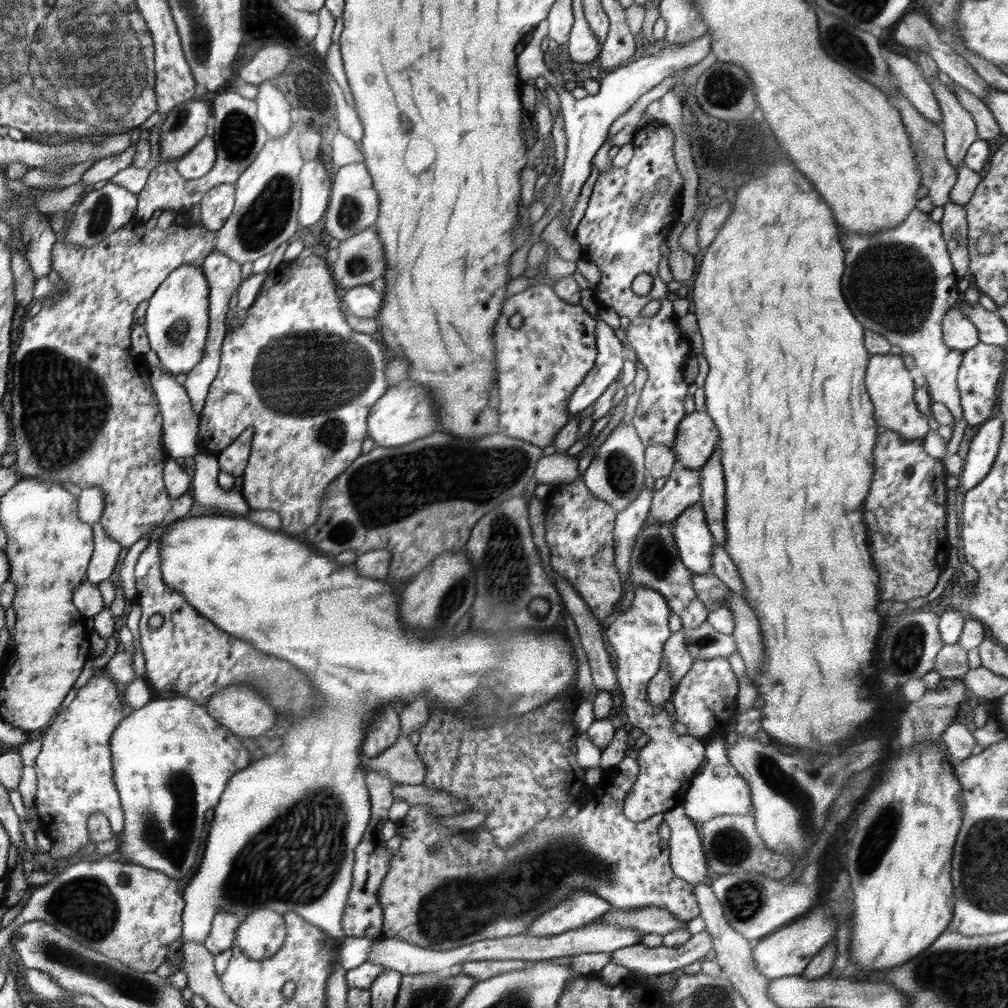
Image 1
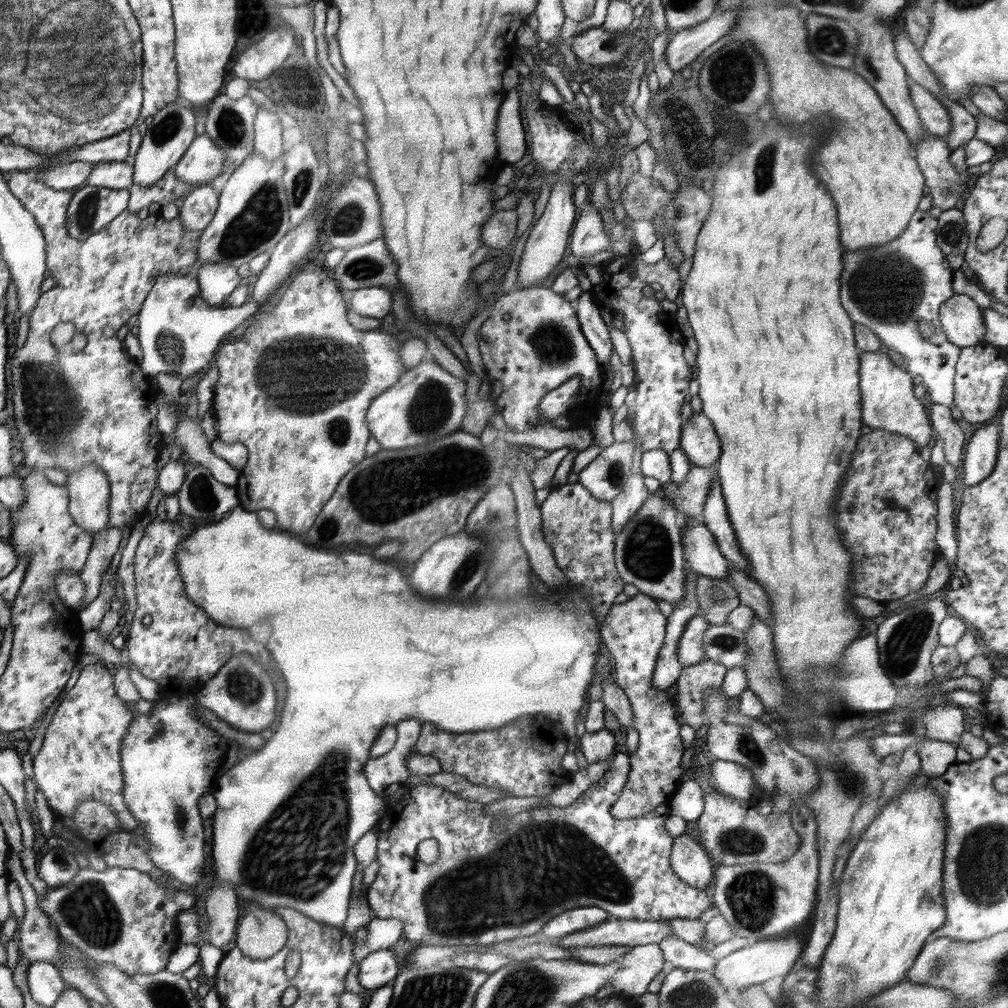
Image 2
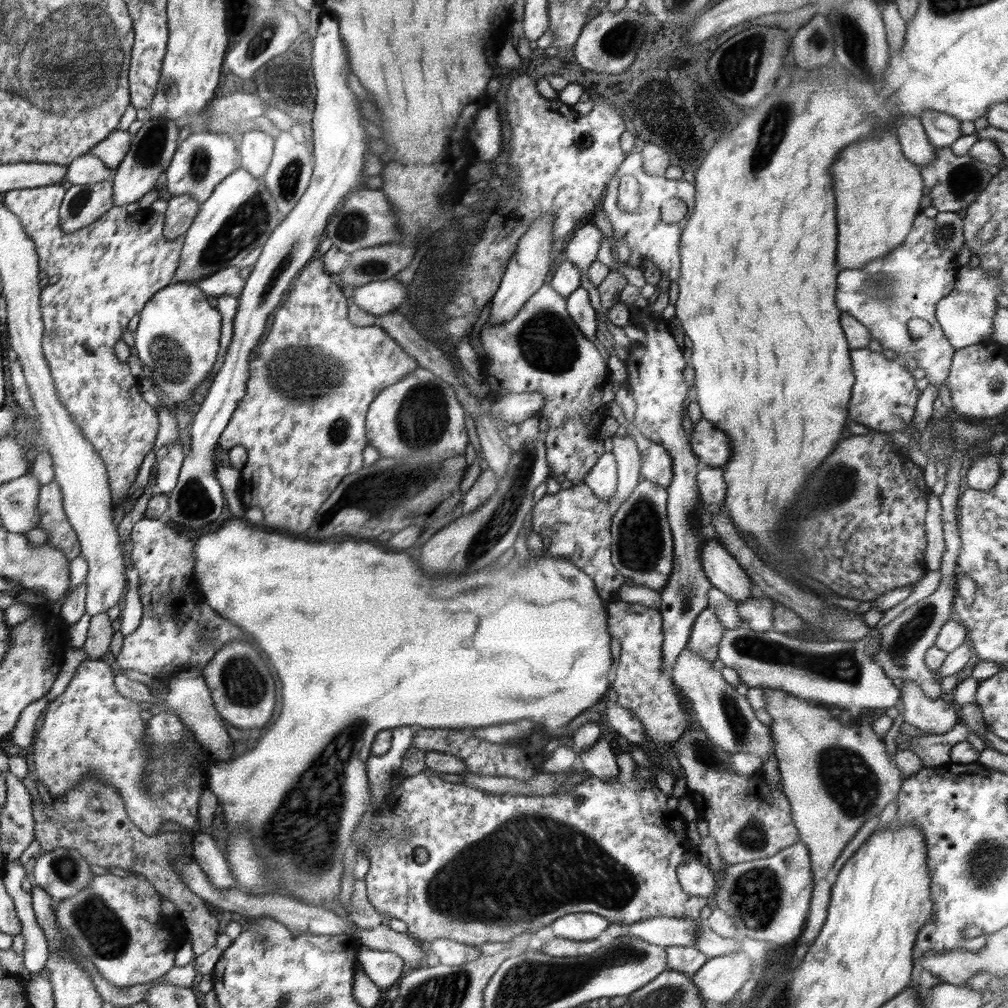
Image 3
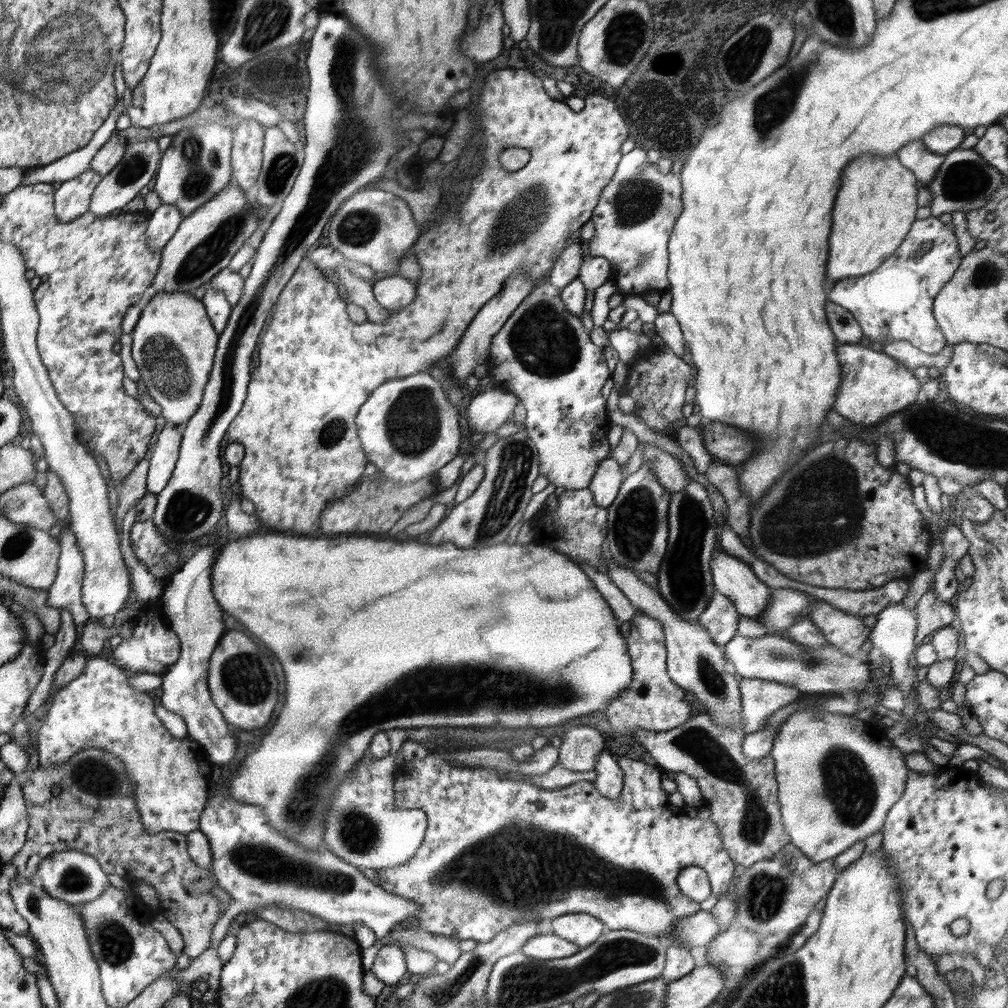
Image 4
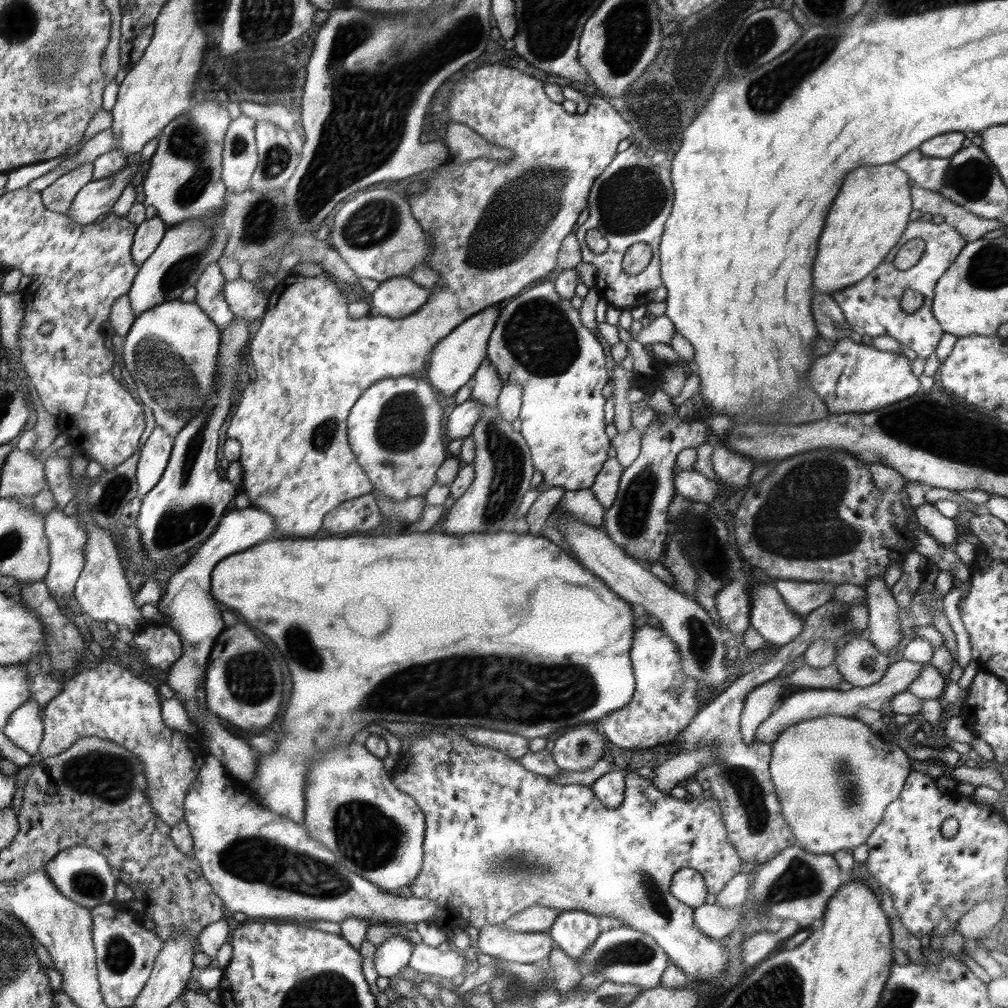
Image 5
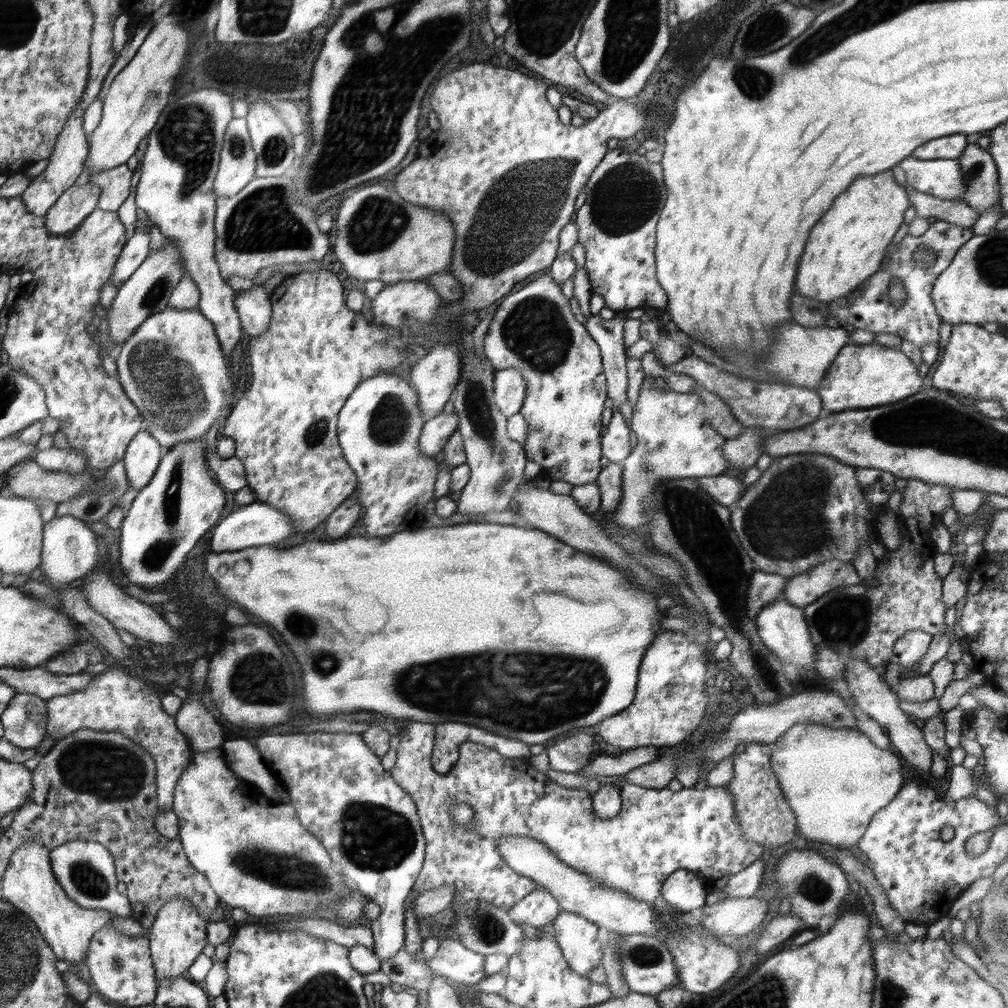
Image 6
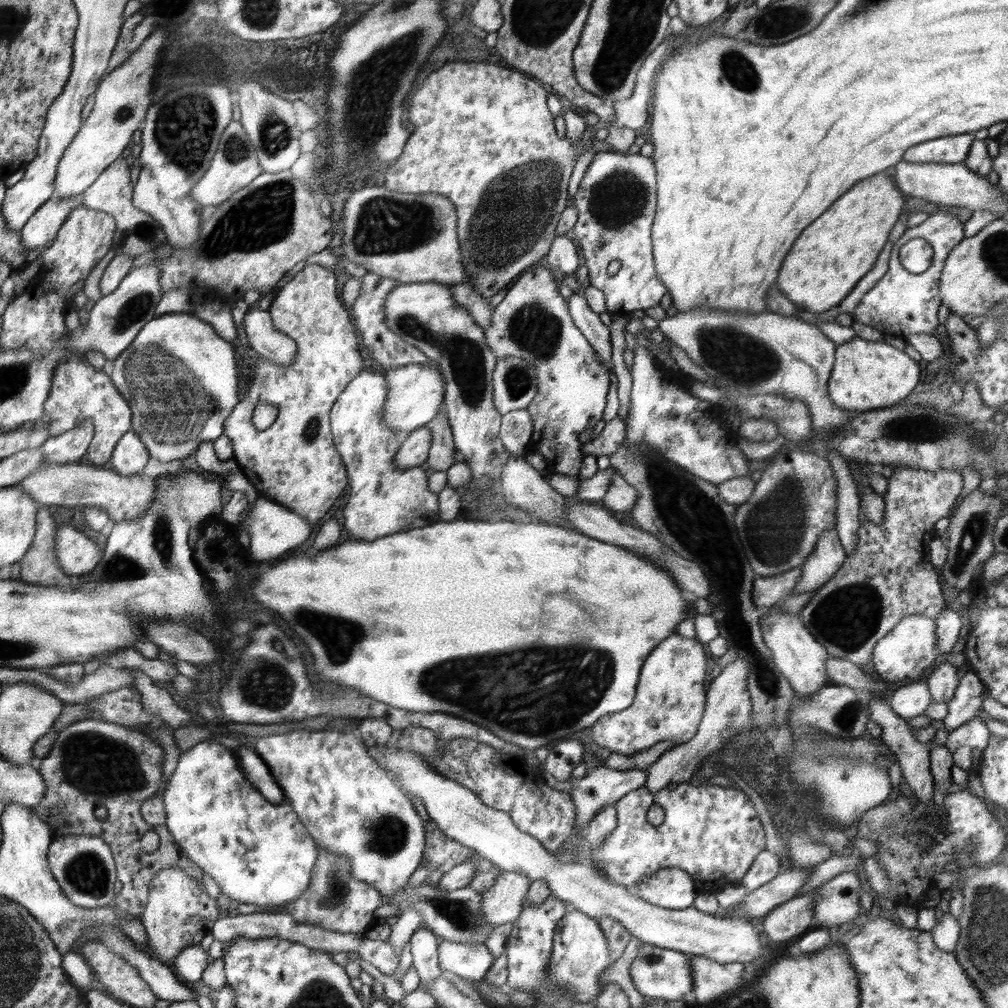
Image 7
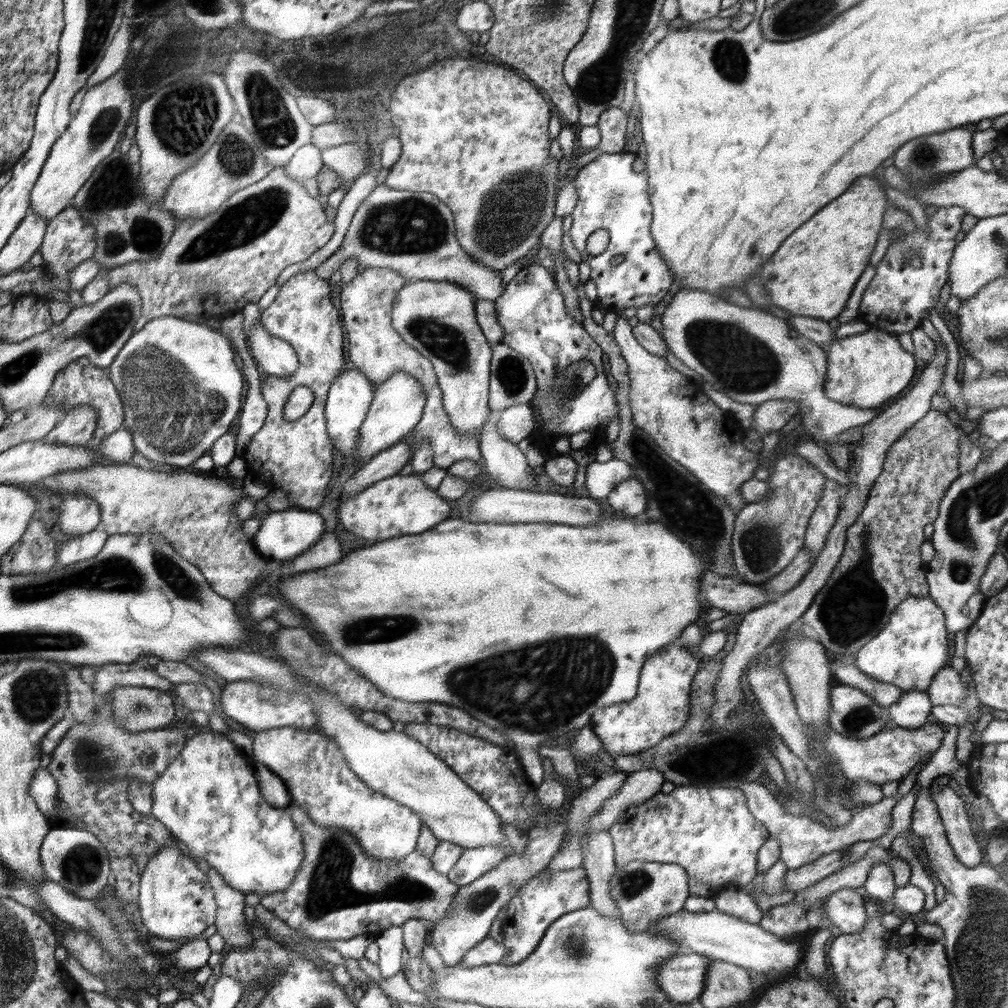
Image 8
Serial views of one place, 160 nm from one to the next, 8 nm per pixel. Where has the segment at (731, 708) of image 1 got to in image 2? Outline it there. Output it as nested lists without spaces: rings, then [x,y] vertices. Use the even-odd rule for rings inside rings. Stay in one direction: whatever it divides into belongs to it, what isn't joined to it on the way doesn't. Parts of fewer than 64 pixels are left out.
[[[708,659],[683,667],[675,682],[677,693],[674,701],[682,724],[688,724],[696,731],[704,724],[705,690],[713,688],[721,692],[726,671],[723,664]]]

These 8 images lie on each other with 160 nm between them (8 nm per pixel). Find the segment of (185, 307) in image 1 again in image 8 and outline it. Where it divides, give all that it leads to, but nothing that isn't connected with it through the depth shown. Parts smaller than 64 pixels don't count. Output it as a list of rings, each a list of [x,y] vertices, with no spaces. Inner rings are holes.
[[[163,316],[140,322],[139,327],[132,333],[132,337],[128,338],[124,347],[116,355],[116,359],[114,359],[112,365],[108,367],[109,380],[116,387],[123,404],[123,427],[132,434],[135,451],[140,452],[142,456],[157,464],[172,464],[172,466],[188,467],[197,458],[200,458],[201,454],[208,451],[218,438],[228,433],[232,423],[236,422],[239,418],[240,410],[242,409],[242,392],[244,392],[245,377],[234,361],[236,352],[229,338],[224,337],[220,331],[214,330],[207,324],[197,323],[195,320],[175,316]]]

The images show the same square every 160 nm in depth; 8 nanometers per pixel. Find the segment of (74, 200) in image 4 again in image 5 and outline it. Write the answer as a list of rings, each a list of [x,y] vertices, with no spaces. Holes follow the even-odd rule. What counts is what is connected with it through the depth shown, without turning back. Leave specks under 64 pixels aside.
[[[84,162],[57,178],[54,184],[40,192],[44,206],[52,212],[66,215],[78,191],[92,181],[92,170],[92,162]]]

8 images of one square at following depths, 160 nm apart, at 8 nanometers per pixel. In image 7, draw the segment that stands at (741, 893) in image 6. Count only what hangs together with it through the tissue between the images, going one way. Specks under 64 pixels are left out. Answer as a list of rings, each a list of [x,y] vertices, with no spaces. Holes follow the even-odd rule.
[[[762,850],[754,860],[749,871],[744,875],[743,880],[740,882],[748,892],[764,886],[770,882],[780,870],[780,859],[777,852]]]

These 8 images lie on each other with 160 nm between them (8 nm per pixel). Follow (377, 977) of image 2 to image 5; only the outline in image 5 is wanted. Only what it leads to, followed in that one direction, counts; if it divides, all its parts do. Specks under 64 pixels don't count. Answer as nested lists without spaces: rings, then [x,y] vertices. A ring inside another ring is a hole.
[[[393,933],[376,947],[374,965],[379,976],[389,979],[398,975],[403,968],[409,965],[414,941],[399,933]]]

